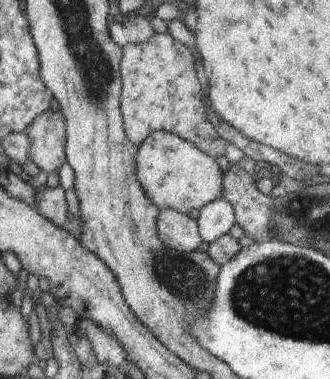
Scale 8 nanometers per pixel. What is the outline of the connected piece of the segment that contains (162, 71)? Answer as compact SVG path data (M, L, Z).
M169 32L155 33L144 43L129 43L122 48L120 60L122 93L120 111L127 138L139 146L155 131L169 131L194 144L211 158L225 158L229 142L216 131L207 119L197 79L193 54Z

